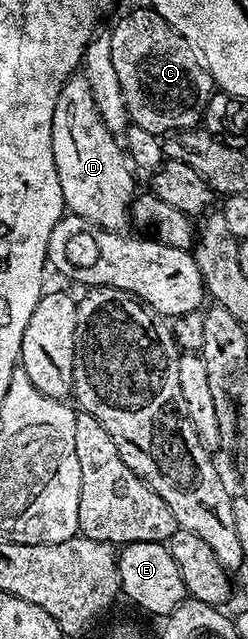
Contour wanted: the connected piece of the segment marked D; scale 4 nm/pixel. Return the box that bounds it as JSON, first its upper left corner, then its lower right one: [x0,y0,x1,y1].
[52,73,138,232]

